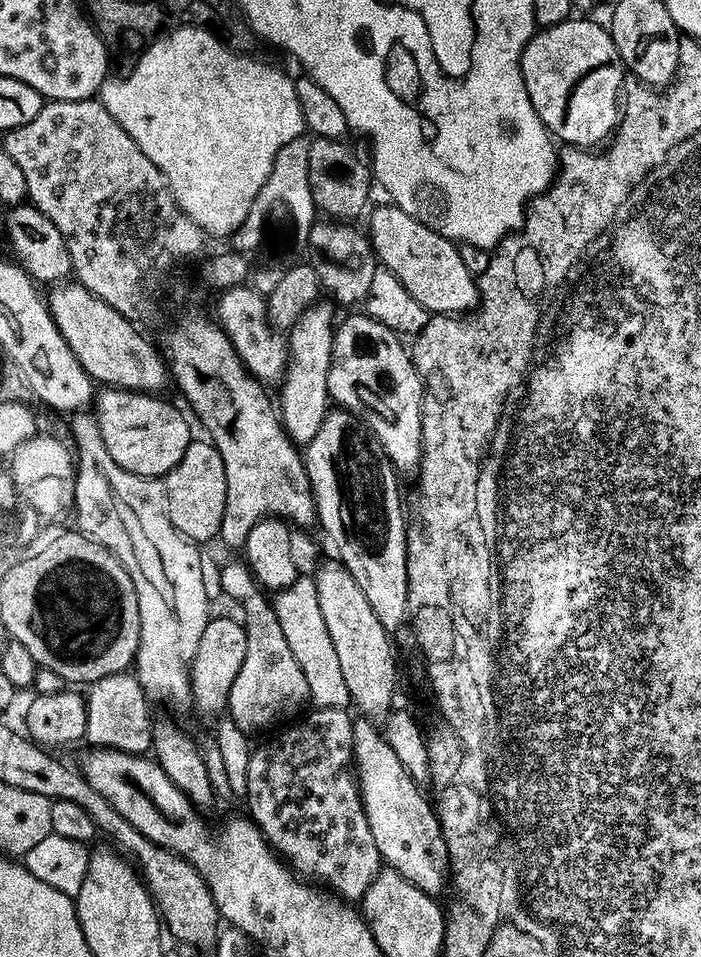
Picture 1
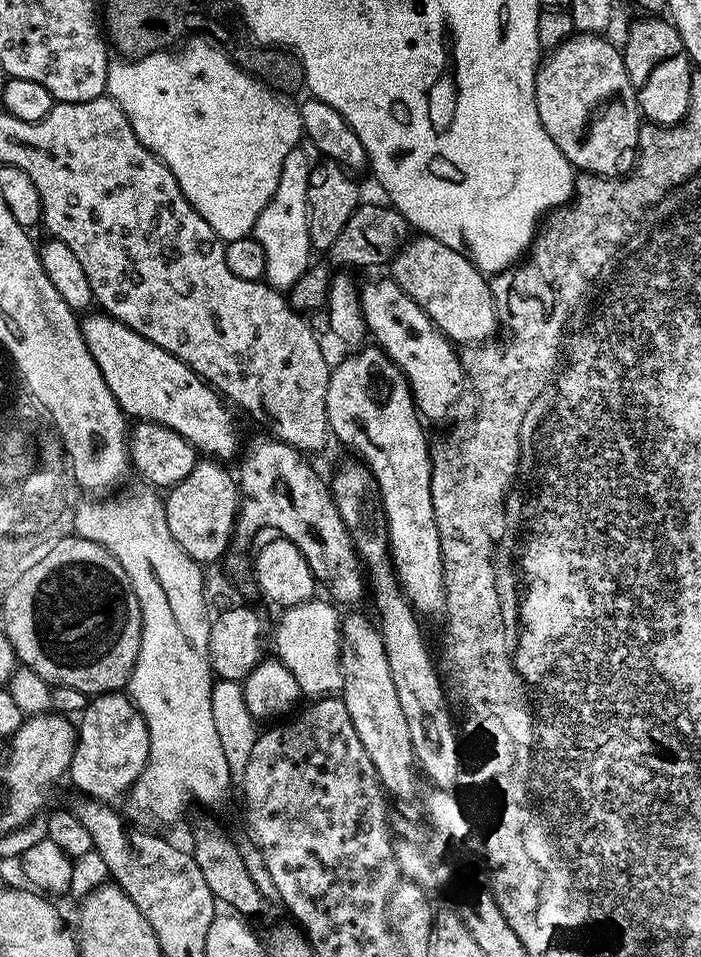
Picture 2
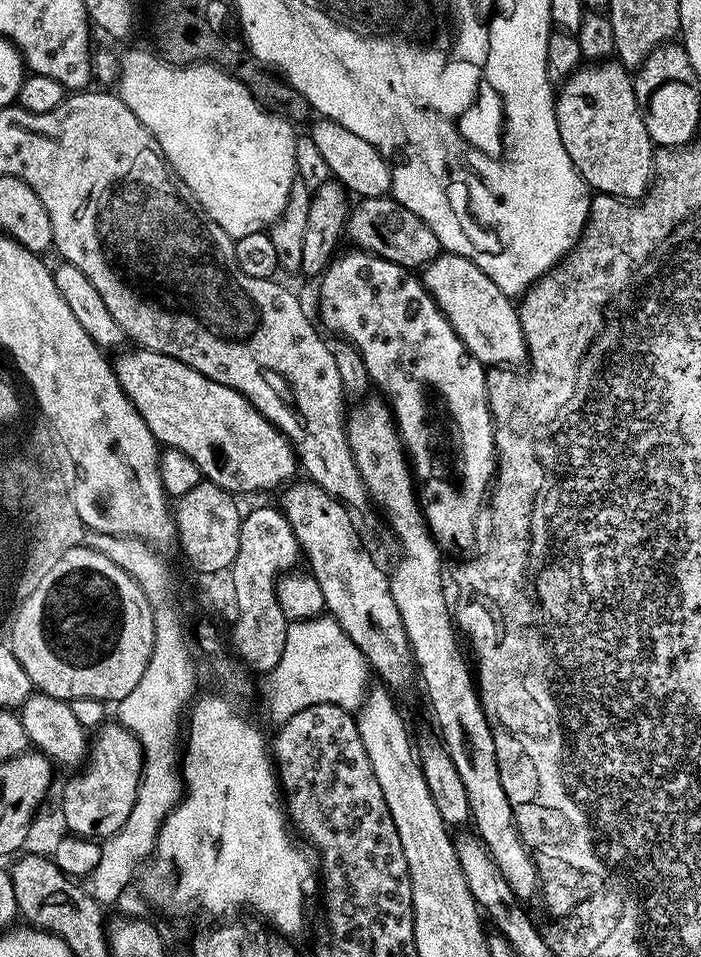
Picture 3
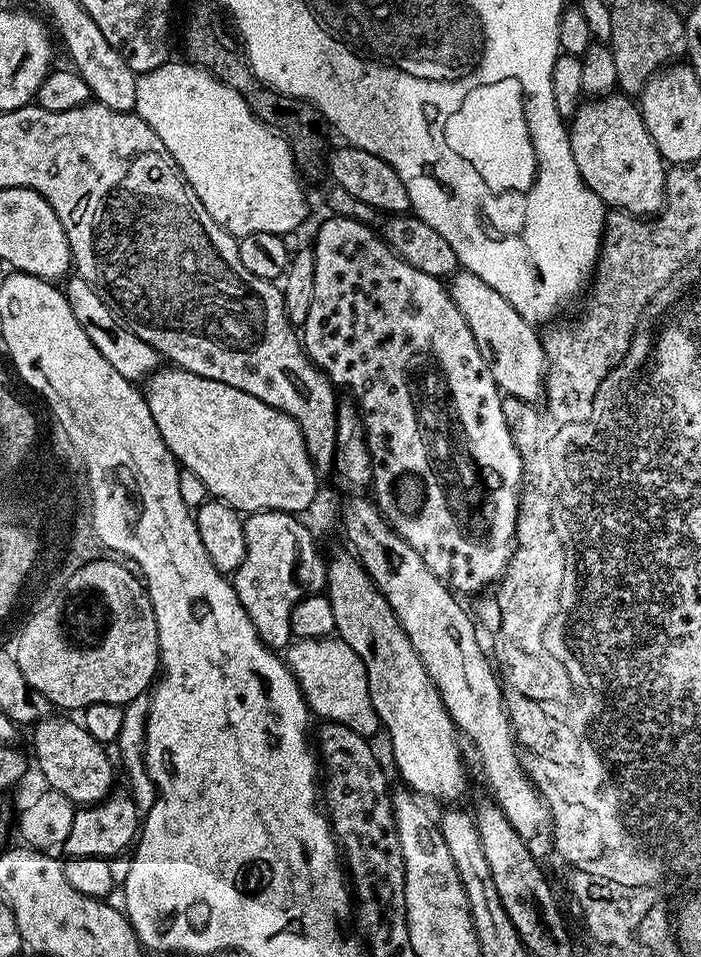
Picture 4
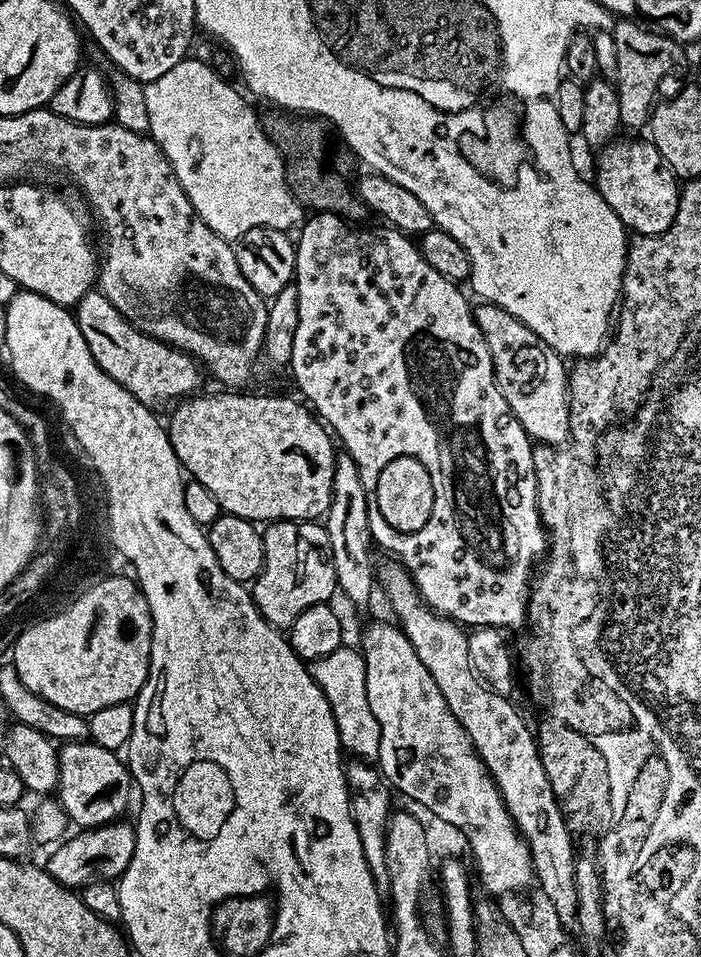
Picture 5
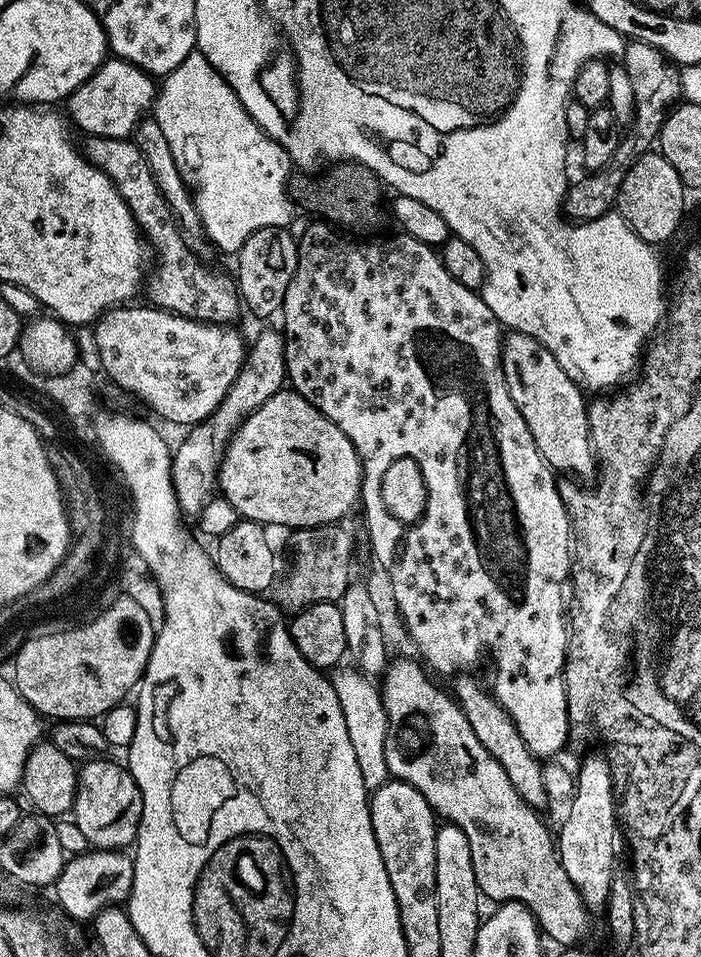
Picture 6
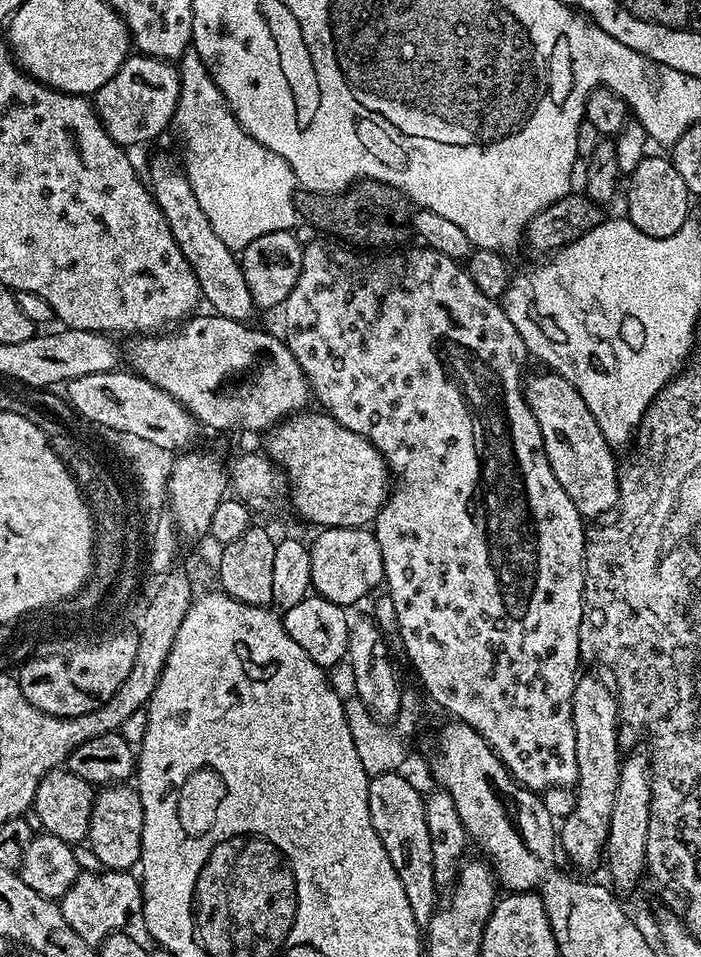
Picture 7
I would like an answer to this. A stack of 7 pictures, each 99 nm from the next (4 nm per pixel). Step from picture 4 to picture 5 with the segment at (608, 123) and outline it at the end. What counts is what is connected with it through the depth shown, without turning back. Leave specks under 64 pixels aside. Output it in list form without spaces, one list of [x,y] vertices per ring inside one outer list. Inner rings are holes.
[[[613,139],[612,143],[599,149],[594,187],[606,202],[606,206],[610,206],[610,210],[618,214],[624,227],[635,235],[662,234],[678,214],[681,189],[678,178],[672,173],[662,154],[658,154],[658,150],[647,139],[620,139]]]

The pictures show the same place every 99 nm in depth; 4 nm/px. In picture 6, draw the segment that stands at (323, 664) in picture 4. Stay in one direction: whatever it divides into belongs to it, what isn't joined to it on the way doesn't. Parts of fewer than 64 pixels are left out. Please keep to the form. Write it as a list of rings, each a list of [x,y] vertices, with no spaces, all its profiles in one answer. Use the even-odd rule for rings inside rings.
[[[347,667],[333,671],[330,679],[334,694],[338,694],[338,702],[342,706],[342,718],[346,718],[346,730],[354,746],[354,755],[358,757],[358,766],[362,769],[362,782],[369,790],[375,790],[390,779],[386,766],[386,741],[390,731],[386,710],[380,701],[379,687],[355,667]]]

